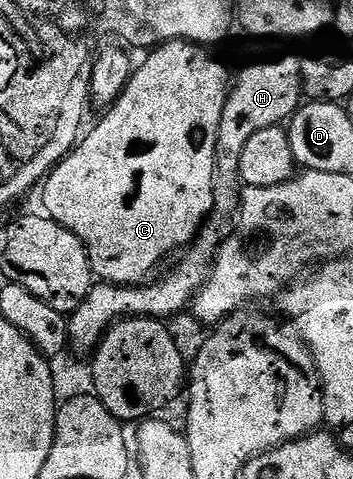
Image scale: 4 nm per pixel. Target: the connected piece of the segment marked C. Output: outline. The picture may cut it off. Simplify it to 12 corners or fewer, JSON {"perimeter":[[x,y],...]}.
{"perimeter":[[150,50],[44,180],[94,276],[144,284],[215,211],[231,71]]}

